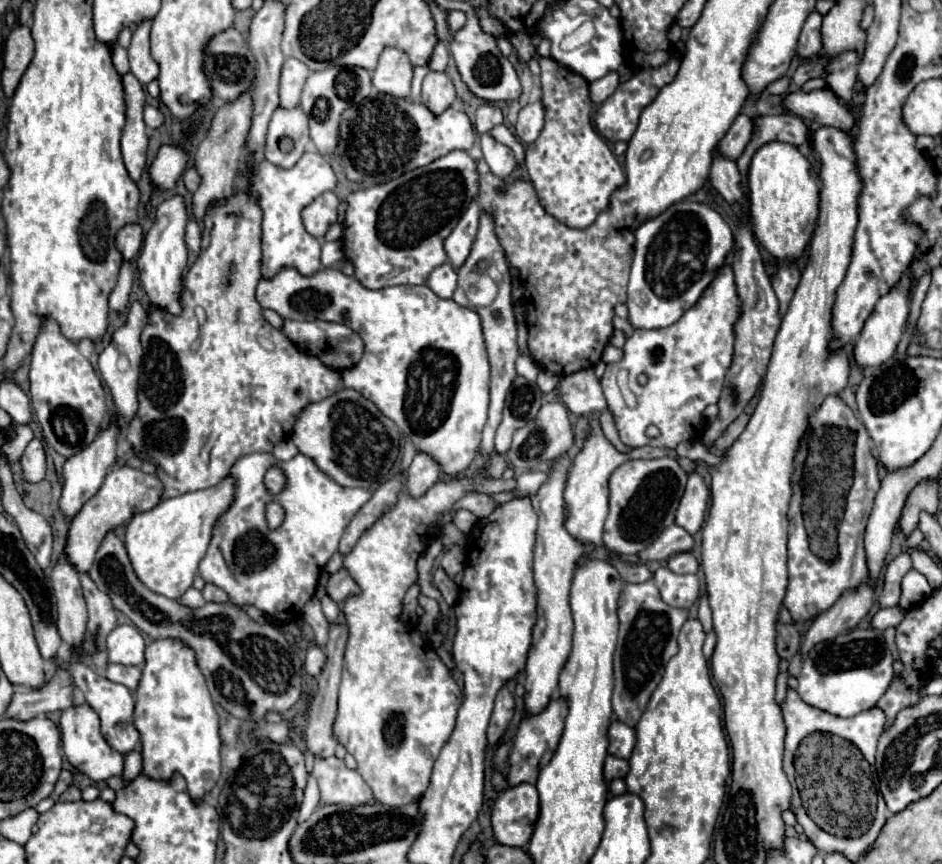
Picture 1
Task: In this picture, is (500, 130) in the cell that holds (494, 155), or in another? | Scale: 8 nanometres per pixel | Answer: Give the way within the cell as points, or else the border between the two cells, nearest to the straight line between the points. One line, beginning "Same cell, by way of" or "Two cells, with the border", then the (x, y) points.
Two cells, with the border (489, 133), (499, 143), (502, 143), (503, 145), (510, 147), (511, 151), (513, 151), (513, 153), (515, 154), (516, 160), (519, 163)

